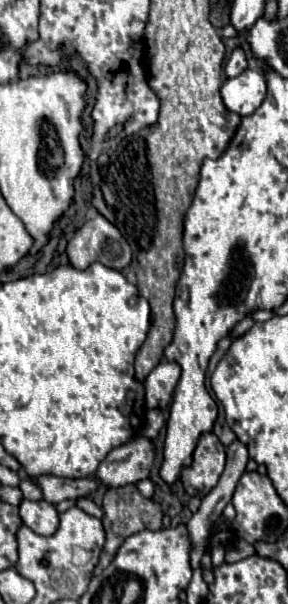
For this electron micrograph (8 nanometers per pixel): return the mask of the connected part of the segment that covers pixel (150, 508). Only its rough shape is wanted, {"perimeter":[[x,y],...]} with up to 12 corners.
{"perimeter":[[134,484],[110,488],[102,500],[104,570],[122,540],[158,530],[162,510]]}

